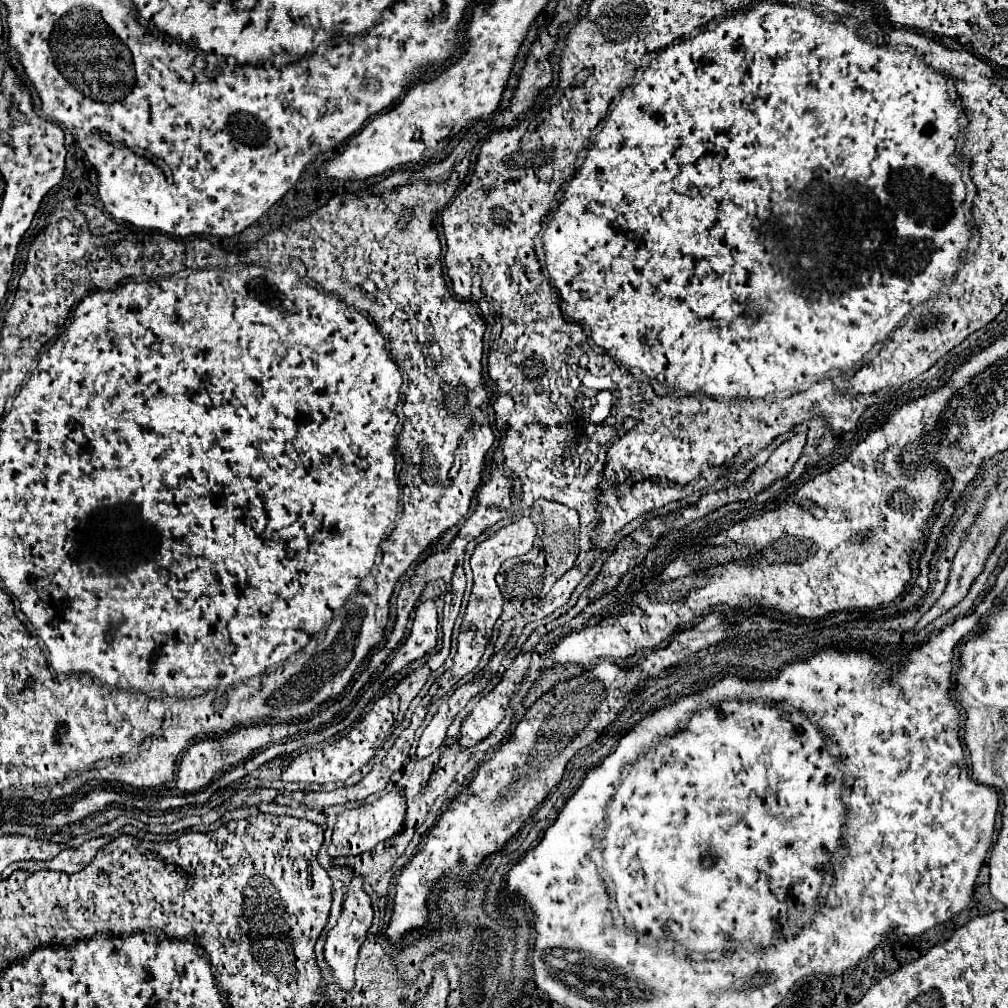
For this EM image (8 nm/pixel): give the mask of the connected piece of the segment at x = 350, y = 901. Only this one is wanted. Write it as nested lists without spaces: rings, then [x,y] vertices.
[[[361,875],[353,877],[351,883],[349,883],[345,889],[347,889],[347,891],[345,891],[345,901],[343,901],[343,909],[341,909],[339,921],[337,921],[337,925],[329,931],[327,941],[325,941],[325,959],[327,959],[327,963],[333,967],[337,985],[339,985],[341,989],[349,991],[349,989],[353,987],[353,969],[355,969],[355,963],[357,963],[359,947],[361,947],[361,943],[365,941],[367,929],[371,927],[371,921],[373,921],[373,909],[371,909],[371,899],[369,899],[369,895],[363,891],[363,877],[361,877]]]

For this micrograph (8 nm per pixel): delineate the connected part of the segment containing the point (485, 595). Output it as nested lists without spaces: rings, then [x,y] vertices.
[[[521,517],[519,521],[499,529],[493,537],[481,541],[471,557],[471,569],[473,569],[473,591],[469,595],[469,605],[465,609],[465,617],[461,623],[461,633],[457,637],[457,653],[453,659],[453,667],[447,671],[455,681],[459,681],[463,675],[467,675],[469,671],[473,671],[479,665],[479,659],[491,639],[493,633],[493,625],[499,619],[499,615],[503,613],[503,595],[495,583],[495,575],[499,571],[499,567],[503,565],[503,561],[507,561],[509,557],[519,557],[525,555],[531,547],[533,547],[533,539],[537,535],[537,527],[533,525],[533,521],[529,517]]]

